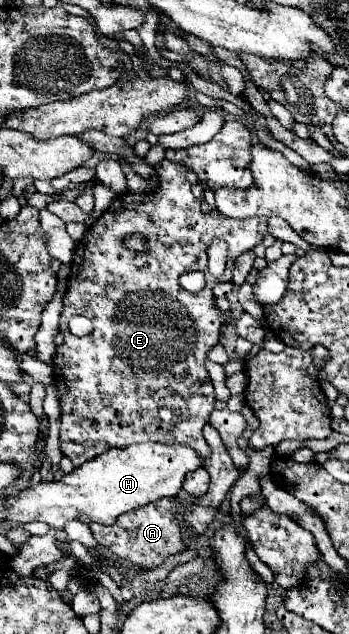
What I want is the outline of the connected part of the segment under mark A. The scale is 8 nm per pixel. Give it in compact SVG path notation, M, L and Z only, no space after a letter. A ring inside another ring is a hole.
M162 498L162 500L152 502L140 510L132 510L132 512L122 514L114 526L90 524L90 530L92 530L98 544L110 548L120 558L126 558L126 560L130 560L138 566L144 566L144 568L156 568L168 556L184 550L182 530L176 522L176 516L180 510L182 510L182 506L176 498Z

